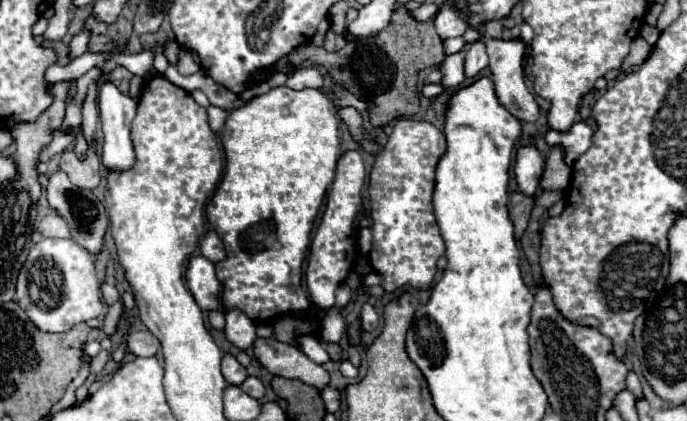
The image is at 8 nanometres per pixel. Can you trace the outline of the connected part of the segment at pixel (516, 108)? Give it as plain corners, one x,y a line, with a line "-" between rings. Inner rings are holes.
485,38
487,54
489,54
489,66
493,72
493,84
499,102
503,104
505,110
509,110
515,118
523,122
537,122
539,118
539,106
533,98
533,94
527,90
523,82
523,58
525,58
525,42
521,38
513,40
495,40
495,38

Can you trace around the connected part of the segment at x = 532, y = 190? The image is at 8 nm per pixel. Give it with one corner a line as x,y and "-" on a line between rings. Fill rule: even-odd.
535,146
519,148
517,164
515,164
515,176
517,176
519,190
523,194
537,194
541,172
543,172
541,152

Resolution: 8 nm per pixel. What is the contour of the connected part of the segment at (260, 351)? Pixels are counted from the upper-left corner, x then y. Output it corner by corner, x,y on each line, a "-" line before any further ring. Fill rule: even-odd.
257,338
253,344
253,356
277,376
297,378
317,390
323,390
329,384
329,373
319,364
311,362
303,352
293,344
279,342
275,338

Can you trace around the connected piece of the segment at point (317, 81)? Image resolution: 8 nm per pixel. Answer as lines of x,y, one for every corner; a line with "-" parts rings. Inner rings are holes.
303,66
287,80
287,86
293,90
303,88
323,88
323,76
315,66

